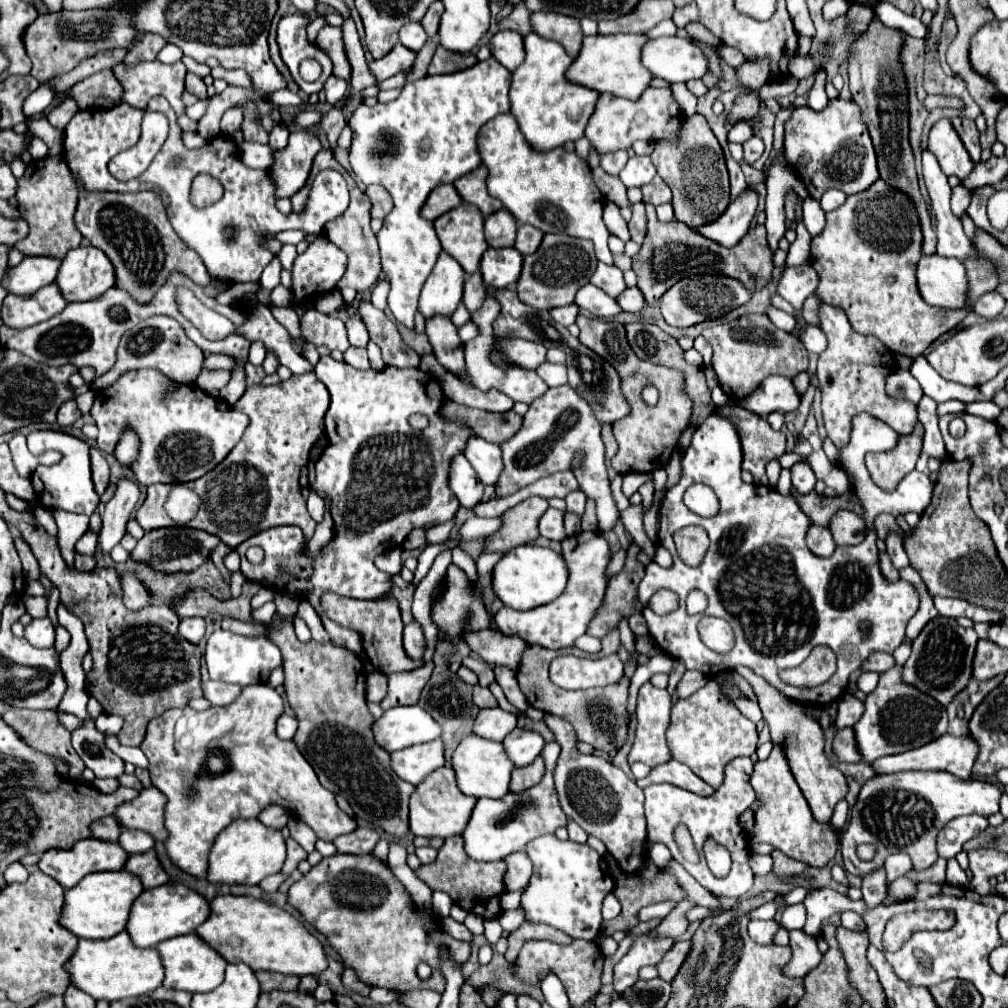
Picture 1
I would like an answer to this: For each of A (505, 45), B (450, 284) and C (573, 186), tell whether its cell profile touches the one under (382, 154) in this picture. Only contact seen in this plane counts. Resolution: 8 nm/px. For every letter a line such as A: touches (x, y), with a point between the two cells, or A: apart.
A: touches (501, 64)
B: touches (426, 279)
C: touches (478, 133)

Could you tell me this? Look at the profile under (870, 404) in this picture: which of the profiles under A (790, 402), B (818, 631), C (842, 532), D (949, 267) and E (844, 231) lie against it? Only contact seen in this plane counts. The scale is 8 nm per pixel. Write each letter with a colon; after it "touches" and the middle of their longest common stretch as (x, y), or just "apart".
A: apart
B: touches (874, 417)
C: apart
D: apart
E: touches (858, 331)

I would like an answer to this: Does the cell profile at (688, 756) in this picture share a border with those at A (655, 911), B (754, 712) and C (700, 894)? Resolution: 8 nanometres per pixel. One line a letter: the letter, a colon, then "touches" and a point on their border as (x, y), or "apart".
A: apart
B: touches (743, 714)
C: apart

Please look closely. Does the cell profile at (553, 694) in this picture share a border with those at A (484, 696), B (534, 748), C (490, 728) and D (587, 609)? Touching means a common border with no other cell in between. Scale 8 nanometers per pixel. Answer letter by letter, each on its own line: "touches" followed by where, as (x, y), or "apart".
A: apart
B: apart
C: apart
D: touches (542, 645)

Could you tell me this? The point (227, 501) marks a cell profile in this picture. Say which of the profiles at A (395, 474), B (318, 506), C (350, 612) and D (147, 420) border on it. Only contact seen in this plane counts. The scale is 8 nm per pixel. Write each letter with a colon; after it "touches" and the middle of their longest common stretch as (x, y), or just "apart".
A: touches (274, 527)
B: touches (308, 509)
C: apart
D: touches (231, 450)

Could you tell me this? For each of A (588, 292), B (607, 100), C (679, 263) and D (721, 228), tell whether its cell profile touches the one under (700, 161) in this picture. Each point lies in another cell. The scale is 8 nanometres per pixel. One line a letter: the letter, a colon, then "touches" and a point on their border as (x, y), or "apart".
A: apart
B: touches (678, 135)
C: touches (685, 224)
D: touches (714, 219)

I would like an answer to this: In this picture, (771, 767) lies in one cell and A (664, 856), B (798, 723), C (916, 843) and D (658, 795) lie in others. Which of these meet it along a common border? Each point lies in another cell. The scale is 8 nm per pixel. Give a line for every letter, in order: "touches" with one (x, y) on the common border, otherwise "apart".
A: apart
B: touches (799, 786)
C: touches (837, 840)
D: touches (750, 781)

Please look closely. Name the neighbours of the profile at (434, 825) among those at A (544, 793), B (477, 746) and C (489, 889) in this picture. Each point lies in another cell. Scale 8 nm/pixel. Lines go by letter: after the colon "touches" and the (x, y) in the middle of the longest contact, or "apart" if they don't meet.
A: touches (470, 816)
B: touches (458, 787)
C: touches (453, 835)

